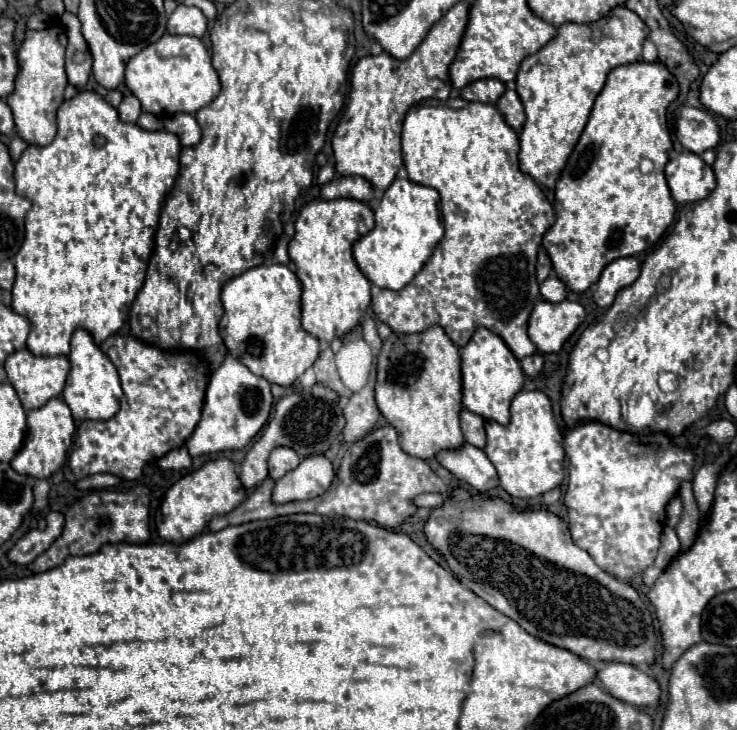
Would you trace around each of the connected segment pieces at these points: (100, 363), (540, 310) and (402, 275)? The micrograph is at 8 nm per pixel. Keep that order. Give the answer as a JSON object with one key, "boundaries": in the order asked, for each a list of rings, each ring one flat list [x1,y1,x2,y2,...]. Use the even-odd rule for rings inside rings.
{"boundaries":[[[78,329,72,335,70,341,70,375,62,393,64,403,70,407,72,417,76,421,108,421,112,419,118,409,120,409,120,399,122,399,122,387,120,387,120,379,118,379,118,371,112,365,112,361,100,351,100,347,92,341,90,333,84,329]],[[538,301,528,321,528,335,542,353,556,353,578,329,584,317,586,311,580,303]],[[394,179,376,209,376,227,354,243,354,259,370,283,380,289,398,291,424,267,442,237,438,191,408,179]]]}

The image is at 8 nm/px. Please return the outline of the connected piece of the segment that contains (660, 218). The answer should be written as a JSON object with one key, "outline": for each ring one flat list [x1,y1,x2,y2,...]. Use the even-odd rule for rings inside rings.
{"outline":[[630,63,608,73,604,89,598,93,588,123,568,157,556,187,554,211,556,221,544,233,542,245,552,261,556,277,574,293,584,293,598,281,600,271,618,257,638,255,654,247,664,231,674,223,676,205,664,179,664,165,672,151,670,133,666,127,666,109,678,97,678,87,672,75,660,63]]}

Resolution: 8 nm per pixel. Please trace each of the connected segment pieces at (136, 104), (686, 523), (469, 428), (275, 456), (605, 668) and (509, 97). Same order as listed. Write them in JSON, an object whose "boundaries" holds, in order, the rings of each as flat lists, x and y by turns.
{"boundaries":[[[128,95,122,99,122,103,118,105,118,117,120,121,126,121,126,123,136,123,138,115,142,113,142,107,140,107,140,101,134,97,134,95]],[[690,483,682,485,680,499,682,499,684,511,682,511,682,517,680,517,678,525,674,527,674,531,676,531,678,539,680,539,680,553,684,553,694,543,694,537,696,537,696,531,698,531,698,515,700,513,698,513,698,505,696,505,696,499,694,499]],[[462,411,460,415,460,425,462,425,462,433,466,437,466,441,478,449,486,447,486,431,484,431,484,419,470,413,470,411]],[[276,447,272,453,270,453,270,461,268,461,268,467,270,467,270,477,272,479,280,479,284,477,288,471,296,469,300,463,300,457,294,449,290,447]],[[608,661,596,671,596,679,604,691,628,705,658,705,658,683,634,665]],[[508,89,508,91,498,99,496,107,498,107,498,111,504,115,506,123,508,123,516,133,520,133,520,131,522,131,522,125,524,125,524,121,526,121,526,115,524,115,524,107,522,107,522,101,520,101,518,93,512,91,512,89]]]}

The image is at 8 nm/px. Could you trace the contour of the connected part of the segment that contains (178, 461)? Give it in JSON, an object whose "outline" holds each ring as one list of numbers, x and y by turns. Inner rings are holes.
{"outline":[[184,445,178,447,176,451,170,451,158,461,160,469,188,469,190,465,192,465,192,457]]}

